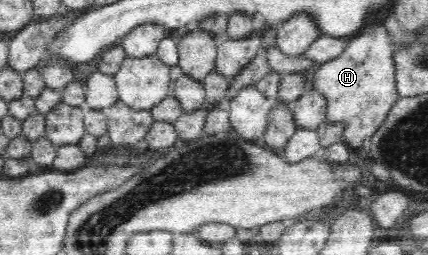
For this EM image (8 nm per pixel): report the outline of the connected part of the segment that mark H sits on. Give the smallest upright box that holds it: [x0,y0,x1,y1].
[313,18,399,151]

